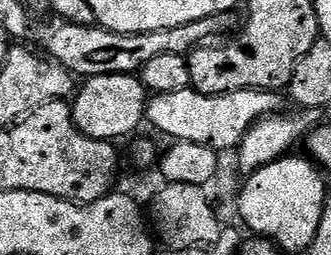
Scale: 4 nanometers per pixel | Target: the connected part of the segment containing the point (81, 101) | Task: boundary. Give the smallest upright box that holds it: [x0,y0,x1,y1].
[70,74,149,141]

